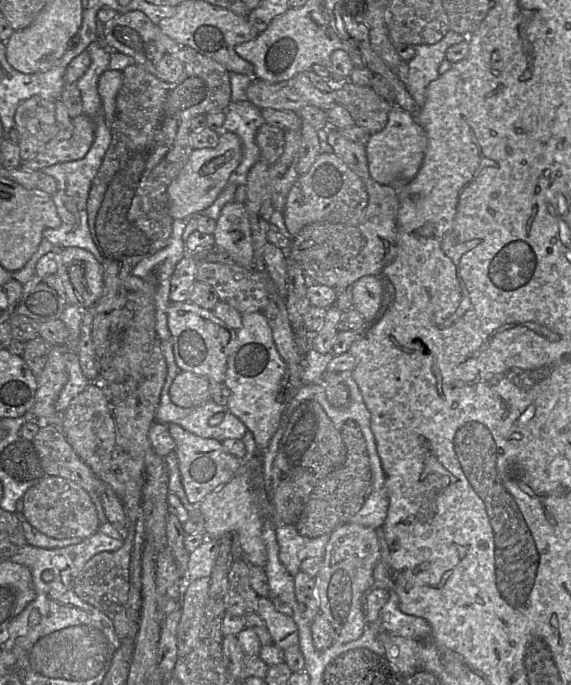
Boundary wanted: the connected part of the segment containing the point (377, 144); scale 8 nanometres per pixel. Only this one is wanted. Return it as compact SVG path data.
M395 101L385 128L371 135L365 144L371 177L383 185L403 185L412 180L422 166L427 148L427 134L415 115L403 110Z

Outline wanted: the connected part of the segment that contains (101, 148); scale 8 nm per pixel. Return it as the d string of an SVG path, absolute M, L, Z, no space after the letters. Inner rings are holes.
M95 110L94 113L86 116L94 118L96 121L95 138L87 154L79 160L61 162L42 169L57 181L57 192L52 196L52 199L62 221L60 227L45 230L43 236L47 241L51 242L55 248L83 248L91 252L100 263L104 263L104 257L101 255L90 233L87 200L92 181L111 143L111 130L110 123L104 119L103 115L99 116Z

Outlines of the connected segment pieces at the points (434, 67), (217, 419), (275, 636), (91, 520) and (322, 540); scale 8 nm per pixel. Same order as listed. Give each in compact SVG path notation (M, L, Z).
M448 30L446 35L434 44L415 45L416 54L408 61L405 85L418 108L423 107L425 103L429 84L441 75L439 68L446 59L447 49L466 37L456 31Z
M172 338L161 341L161 348L167 363L167 376L163 385L160 401L156 412L158 421L168 424L175 423L193 434L203 437L212 438L220 442L226 439L242 439L248 430L245 424L230 412L228 406L222 406L209 399L204 404L191 408L184 408L174 404L170 397L170 386L175 377L182 371L175 361L173 353Z
M260 597L258 615L265 621L274 645L283 651L299 644L299 630L294 619L276 610L273 601Z
M45 475L25 492L21 501L21 518L48 537L87 539L93 536L101 525L90 494L77 483L62 477Z
M276 525L275 530L280 547L280 559L292 576L301 571L301 563L304 559L323 558L329 535L317 538L304 537L294 525Z

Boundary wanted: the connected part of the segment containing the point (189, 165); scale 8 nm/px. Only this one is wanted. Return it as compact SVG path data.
M222 130L219 133L219 143L215 148L193 149L188 161L169 185L169 212L174 219L186 218L211 206L240 164L243 156L241 138L233 132Z

